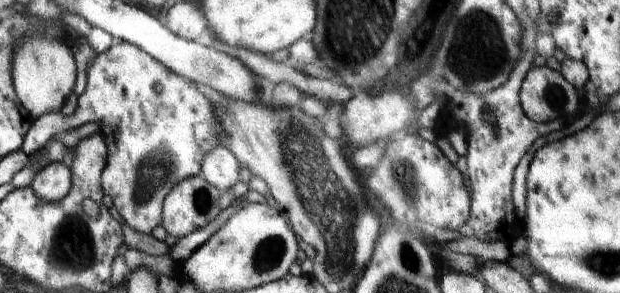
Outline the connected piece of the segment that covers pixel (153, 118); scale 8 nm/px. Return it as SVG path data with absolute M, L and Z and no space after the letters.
M118 41L111 45L105 54L99 54L99 56L95 57L95 60L91 61L87 73L86 87L78 98L78 105L75 113L69 118L64 118L61 112L47 112L47 114L43 114L43 116L39 116L39 118L32 120L29 134L25 134L25 150L23 151L30 156L43 148L43 146L46 146L53 135L71 131L83 120L97 122L97 124L99 124L99 133L104 134L109 147L107 166L102 174L102 177L104 178L104 190L106 193L109 193L113 205L117 208L121 218L127 225L138 233L149 234L155 226L161 224L161 206L164 206L164 201L170 191L183 179L197 175L201 176L201 163L206 158L208 152L216 147L223 147L221 146L222 142L218 137L218 130L216 127L221 127L224 124L224 120L216 113L217 110L218 108L216 107L214 100L211 97L208 97L207 92L204 91L204 89L200 89L196 83L191 83L177 73L169 71L161 61L154 59L149 53L145 54L145 51L141 50L141 47L135 46L133 43L129 44L129 42Z

